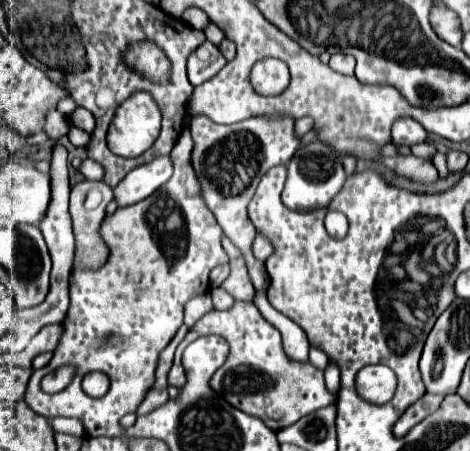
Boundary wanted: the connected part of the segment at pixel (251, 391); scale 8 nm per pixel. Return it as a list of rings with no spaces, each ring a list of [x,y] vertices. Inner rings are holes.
[[[234,304],[230,310],[212,310],[204,318],[200,318],[176,348],[174,364],[168,372],[168,384],[176,388],[184,386],[182,352],[190,342],[206,334],[222,336],[230,344],[230,356],[226,364],[220,366],[220,372],[216,372],[210,380],[212,388],[232,406],[264,420],[270,430],[278,432],[318,408],[336,404],[336,394],[326,390],[324,372],[310,362],[290,360],[282,348],[280,332],[260,314],[254,304]]]

